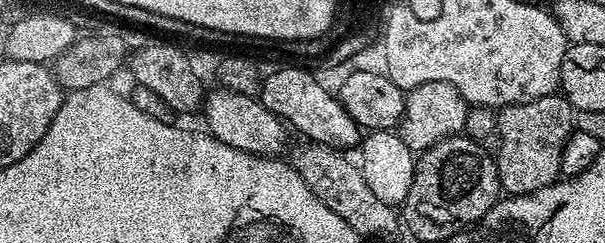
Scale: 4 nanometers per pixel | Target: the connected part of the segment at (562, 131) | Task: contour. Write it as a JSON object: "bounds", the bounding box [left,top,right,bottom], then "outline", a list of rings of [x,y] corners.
{"bounds":[498,94,575,196],"outline":[[[556,94],[498,109],[499,187],[507,196],[533,194],[560,179],[561,150],[575,128],[575,112],[566,96]]]}

